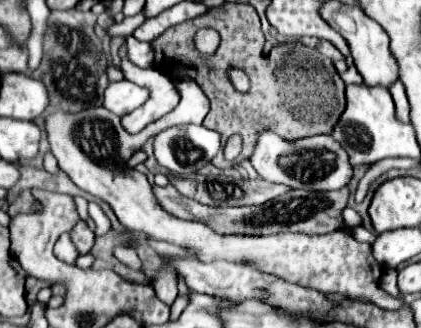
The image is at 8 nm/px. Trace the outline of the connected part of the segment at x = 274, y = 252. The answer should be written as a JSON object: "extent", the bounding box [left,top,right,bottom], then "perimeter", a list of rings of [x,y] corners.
{"extent":[45,78,403,310],"perimeter":[[[175,78],[175,88],[181,94],[179,106],[159,118],[157,122],[145,126],[139,134],[129,134],[121,126],[121,118],[109,112],[107,108],[87,108],[77,114],[57,112],[51,114],[45,122],[47,136],[51,142],[51,152],[59,162],[59,168],[85,192],[105,200],[123,228],[131,232],[143,232],[147,238],[163,240],[169,244],[177,244],[193,258],[203,262],[211,260],[233,260],[255,266],[255,270],[279,276],[287,282],[309,286],[319,292],[337,292],[347,296],[349,300],[365,300],[373,302],[385,310],[397,310],[403,306],[401,300],[389,296],[379,288],[379,280],[383,276],[383,266],[373,258],[371,244],[357,242],[351,232],[329,232],[323,236],[309,234],[273,234],[273,236],[221,236],[215,234],[201,222],[179,220],[165,212],[161,204],[155,200],[153,184],[147,180],[143,172],[127,166],[127,160],[141,150],[141,146],[163,132],[163,128],[181,126],[181,124],[201,124],[209,112],[209,100],[203,90],[189,78]]]}

